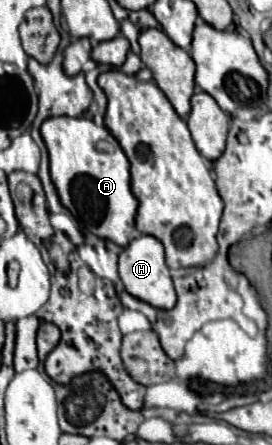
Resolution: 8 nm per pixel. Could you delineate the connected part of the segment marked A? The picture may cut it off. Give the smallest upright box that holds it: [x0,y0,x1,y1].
[41,117,139,247]

